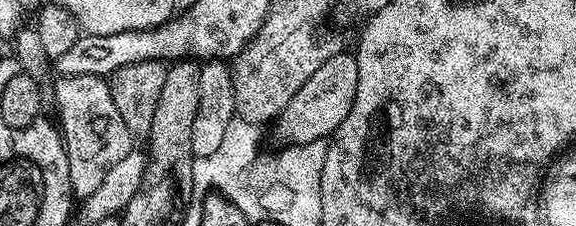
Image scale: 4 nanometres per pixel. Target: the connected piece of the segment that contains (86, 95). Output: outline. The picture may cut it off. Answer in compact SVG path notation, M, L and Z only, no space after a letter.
M67 74L59 79L63 80L55 84L55 108L59 111L57 127L67 150L71 190L76 197L86 198L101 186L109 168L133 149L133 137L117 111L110 83L104 77Z

